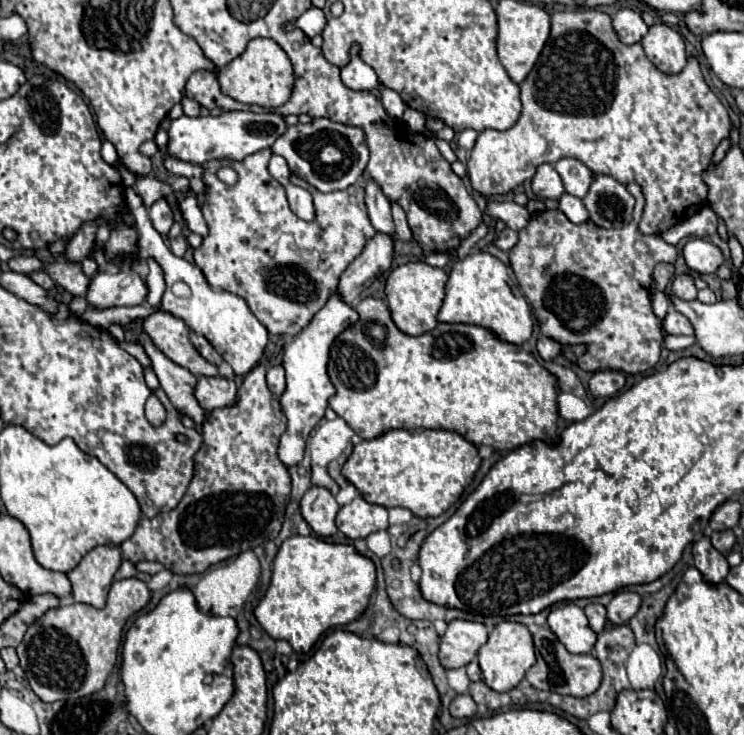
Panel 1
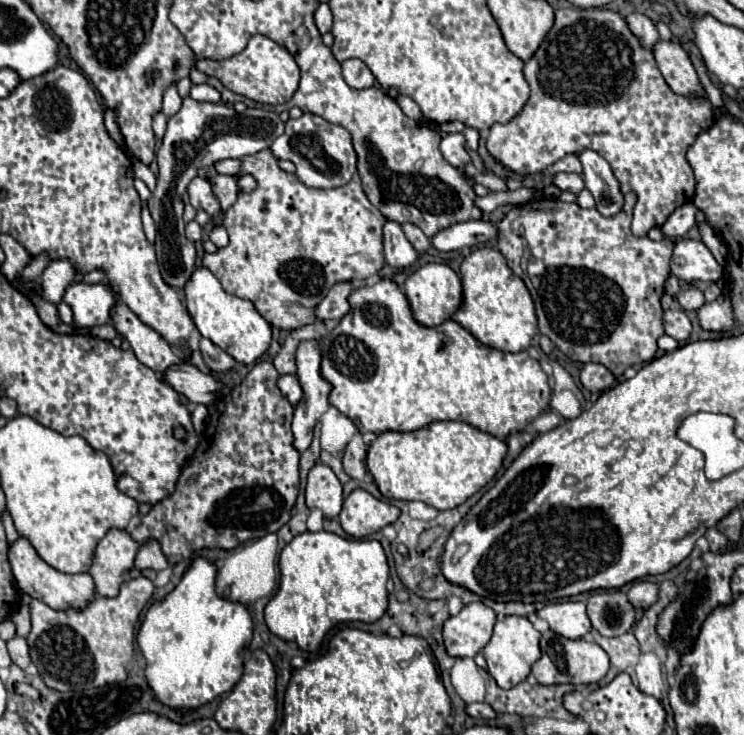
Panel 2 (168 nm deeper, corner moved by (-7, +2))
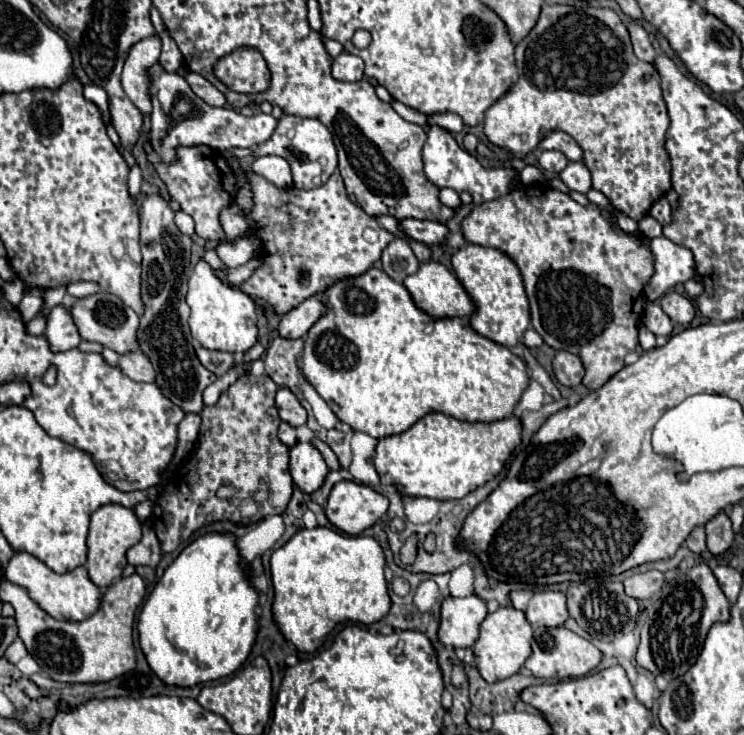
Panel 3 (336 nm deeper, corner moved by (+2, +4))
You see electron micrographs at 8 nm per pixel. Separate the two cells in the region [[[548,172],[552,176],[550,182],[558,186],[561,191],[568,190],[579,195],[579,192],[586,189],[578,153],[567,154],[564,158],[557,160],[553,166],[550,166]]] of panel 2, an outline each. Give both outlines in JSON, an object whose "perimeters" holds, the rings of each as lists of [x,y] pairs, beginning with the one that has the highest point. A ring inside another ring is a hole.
{"perimeters":[[[[578,153],[575,154],[567,154],[564,158],[561,158],[550,166],[548,172],[553,176],[554,174],[563,173],[575,173],[582,175],[582,164],[579,161]]],[[[563,173],[554,174],[550,180],[555,186],[558,186],[561,191],[573,192],[579,195],[579,192],[586,189],[585,179],[583,175],[575,173]]]]}

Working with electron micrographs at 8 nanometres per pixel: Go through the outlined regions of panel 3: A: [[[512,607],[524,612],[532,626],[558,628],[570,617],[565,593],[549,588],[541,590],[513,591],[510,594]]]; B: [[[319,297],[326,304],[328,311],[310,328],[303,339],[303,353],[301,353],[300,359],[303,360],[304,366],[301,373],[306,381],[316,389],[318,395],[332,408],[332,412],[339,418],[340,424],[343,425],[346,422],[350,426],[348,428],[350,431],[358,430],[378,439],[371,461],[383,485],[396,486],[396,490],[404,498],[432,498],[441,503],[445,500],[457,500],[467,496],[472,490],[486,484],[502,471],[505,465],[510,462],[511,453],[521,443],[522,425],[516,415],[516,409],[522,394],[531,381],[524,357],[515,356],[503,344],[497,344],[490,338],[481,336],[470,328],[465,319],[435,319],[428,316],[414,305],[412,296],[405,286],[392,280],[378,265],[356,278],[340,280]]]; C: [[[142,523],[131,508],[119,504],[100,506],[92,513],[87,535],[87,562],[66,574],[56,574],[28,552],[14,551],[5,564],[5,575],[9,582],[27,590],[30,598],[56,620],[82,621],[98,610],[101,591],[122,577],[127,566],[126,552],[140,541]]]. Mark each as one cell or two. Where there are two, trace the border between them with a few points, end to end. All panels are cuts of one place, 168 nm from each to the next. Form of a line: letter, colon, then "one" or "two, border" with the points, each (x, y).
A: one
B: two, border (515, 414), (496, 421), (470, 422), (440, 411), (431, 411), (404, 431), (378, 439)
C: two, border (85, 565), (87, 576), (101, 590)

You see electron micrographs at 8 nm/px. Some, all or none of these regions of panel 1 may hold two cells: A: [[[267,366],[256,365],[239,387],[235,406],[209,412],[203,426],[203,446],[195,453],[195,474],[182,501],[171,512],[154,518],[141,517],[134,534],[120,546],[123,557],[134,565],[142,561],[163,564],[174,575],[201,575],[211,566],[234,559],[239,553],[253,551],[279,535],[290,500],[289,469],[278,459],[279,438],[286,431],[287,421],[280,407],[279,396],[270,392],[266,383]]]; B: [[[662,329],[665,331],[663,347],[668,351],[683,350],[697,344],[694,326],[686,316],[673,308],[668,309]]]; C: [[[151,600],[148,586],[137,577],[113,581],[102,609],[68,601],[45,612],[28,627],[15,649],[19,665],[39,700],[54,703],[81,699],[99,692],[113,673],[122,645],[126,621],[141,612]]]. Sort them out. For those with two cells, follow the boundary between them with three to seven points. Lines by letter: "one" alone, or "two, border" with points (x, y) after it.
A: one
B: two, border (665, 335), (680, 334), (694, 335)
C: one

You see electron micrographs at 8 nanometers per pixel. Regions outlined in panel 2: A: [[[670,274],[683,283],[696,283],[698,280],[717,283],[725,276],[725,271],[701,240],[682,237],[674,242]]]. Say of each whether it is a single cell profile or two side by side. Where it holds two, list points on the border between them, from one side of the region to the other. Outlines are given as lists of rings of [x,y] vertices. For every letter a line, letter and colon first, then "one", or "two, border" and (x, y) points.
A: one

